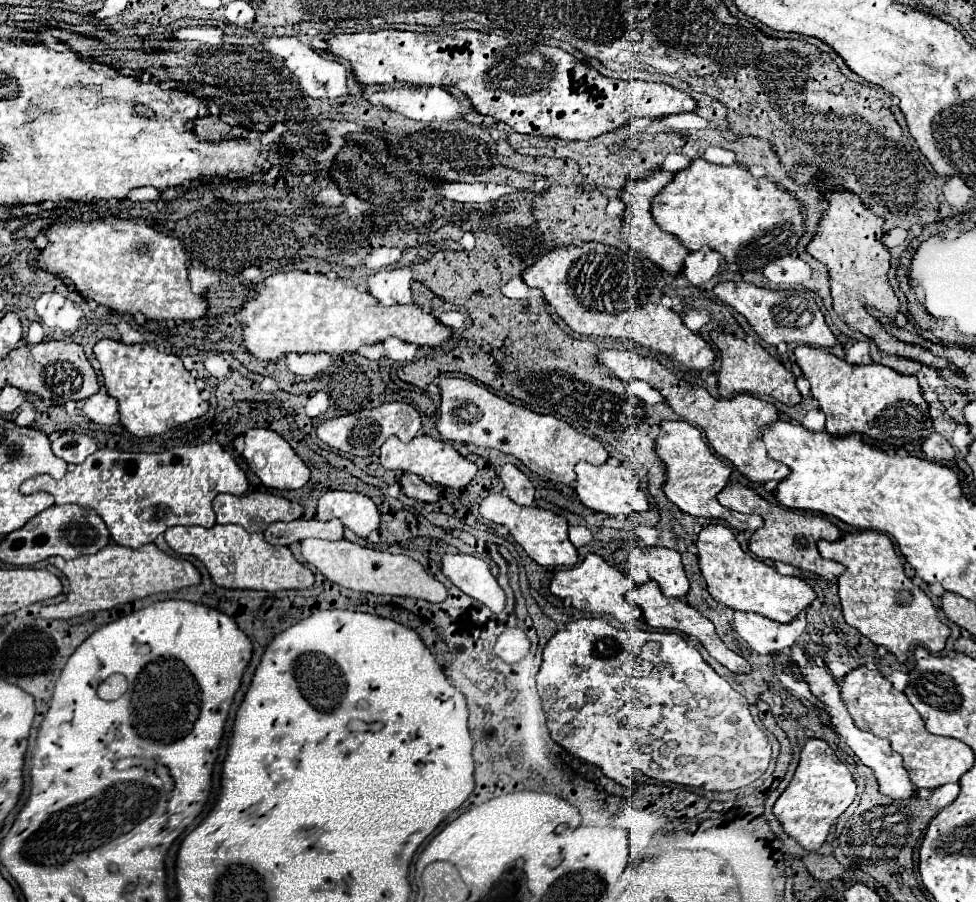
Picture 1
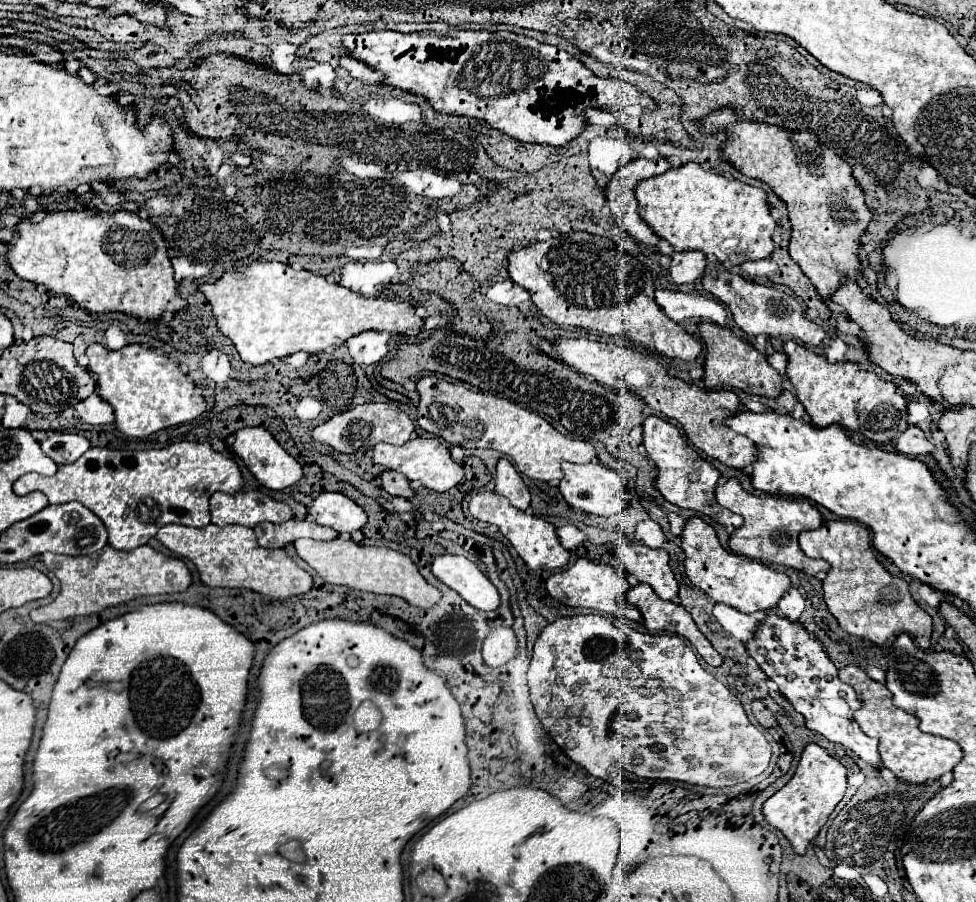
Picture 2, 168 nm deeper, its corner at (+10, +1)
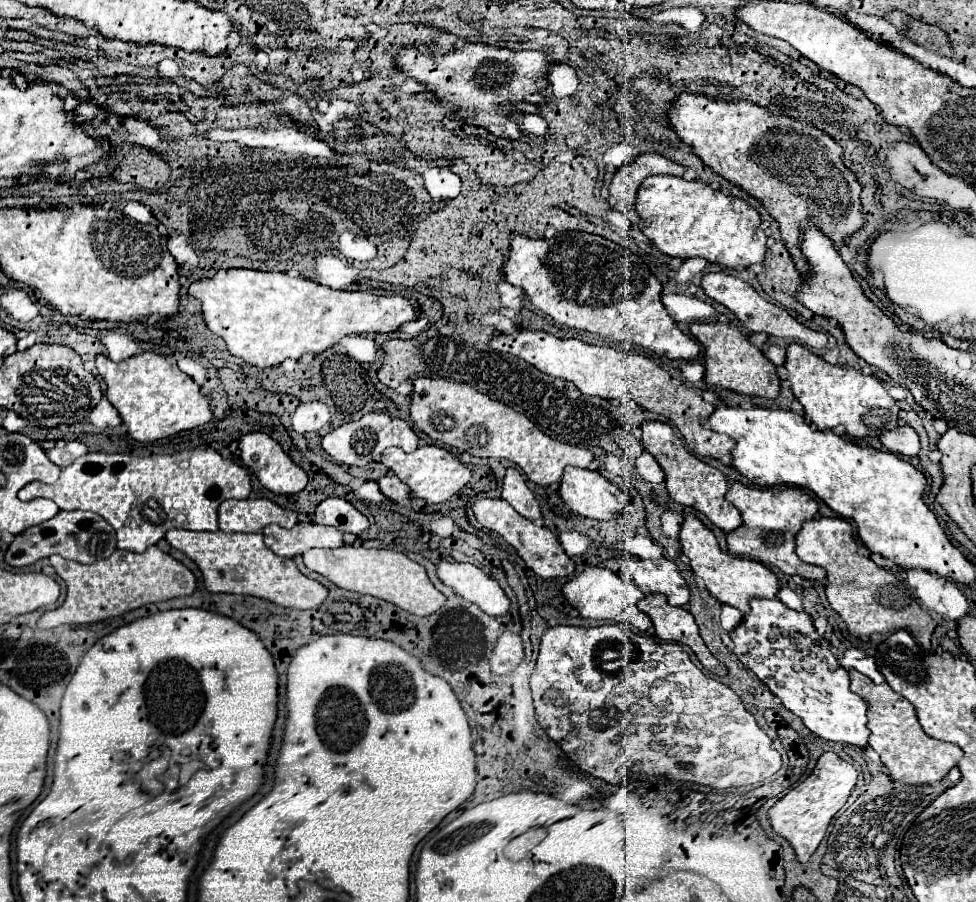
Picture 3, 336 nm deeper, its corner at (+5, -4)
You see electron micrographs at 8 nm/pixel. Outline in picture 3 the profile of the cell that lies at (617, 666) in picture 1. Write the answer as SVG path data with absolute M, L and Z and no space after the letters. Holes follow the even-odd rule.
M603 624L597 628L575 628L575 626L553 626L549 628L543 638L541 638L541 650L537 656L535 670L531 674L531 692L533 692L533 702L535 702L535 718L539 726L547 732L551 740L555 740L561 750L583 770L589 772L591 776L597 776L612 785L621 785L627 782L628 768L635 768L647 776L667 776L671 780L685 780L685 782L695 782L703 784L709 788L741 788L741 786L751 786L751 784L763 784L769 780L779 768L781 768L781 754L773 748L773 740L759 728L755 718L745 710L741 698L727 688L725 684L705 676L701 668L697 668L689 654L679 646L671 642L655 642L653 638L639 636L635 632L627 634L625 628L619 624Z

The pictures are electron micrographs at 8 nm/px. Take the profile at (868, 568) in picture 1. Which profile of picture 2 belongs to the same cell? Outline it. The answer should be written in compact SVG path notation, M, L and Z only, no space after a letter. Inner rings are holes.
M826 521L816 531L800 533L800 547L808 557L826 559L830 563L828 577L824 579L824 599L828 611L846 633L870 639L876 645L884 645L888 639L908 633L918 647L924 651L930 649L930 615L912 599L908 583L890 575L880 565L876 553L870 549L870 533L864 525L854 521Z

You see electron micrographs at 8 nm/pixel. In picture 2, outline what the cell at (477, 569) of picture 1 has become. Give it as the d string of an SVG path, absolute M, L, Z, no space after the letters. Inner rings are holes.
M438 555L432 573L480 611L494 611L500 605L500 595L490 579L462 555Z

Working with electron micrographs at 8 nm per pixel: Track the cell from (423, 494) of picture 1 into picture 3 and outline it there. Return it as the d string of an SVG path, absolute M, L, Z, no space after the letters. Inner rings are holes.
M385 474L383 478L377 480L377 484L379 484L381 492L383 492L389 500L393 500L393 502L397 502L397 504L401 504L401 506L407 506L407 504L409 504L409 488L407 488L407 484L403 484L395 474Z

